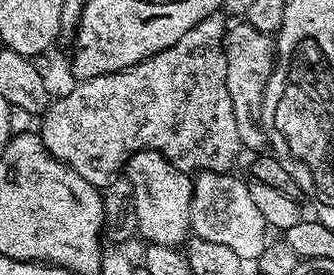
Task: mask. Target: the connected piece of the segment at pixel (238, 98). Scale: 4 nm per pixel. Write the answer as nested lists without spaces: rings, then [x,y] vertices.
[[[238,20],[235,26],[231,25],[226,32],[226,41],[224,43],[226,47],[226,83],[228,84],[228,96],[232,96],[232,112],[236,116],[236,132],[240,132],[240,140],[242,141],[243,151],[249,152],[249,150],[258,150],[254,152],[262,152],[267,149],[268,146],[268,130],[267,127],[263,126],[261,121],[256,117],[256,112],[261,111],[262,109],[262,97],[264,96],[264,92],[266,91],[266,85],[268,84],[268,80],[272,76],[272,72],[274,71],[274,64],[276,61],[276,42],[271,35],[265,34],[264,32],[256,32],[256,28],[252,28],[248,25],[245,20]]]

